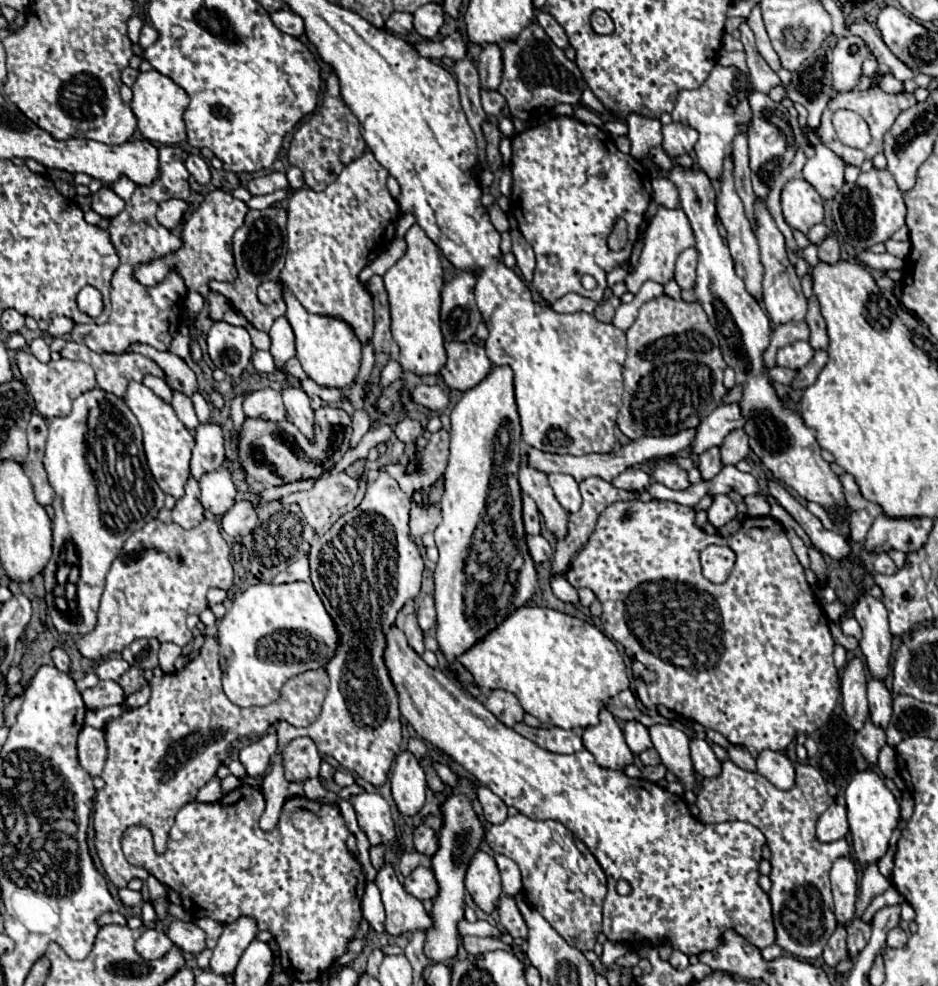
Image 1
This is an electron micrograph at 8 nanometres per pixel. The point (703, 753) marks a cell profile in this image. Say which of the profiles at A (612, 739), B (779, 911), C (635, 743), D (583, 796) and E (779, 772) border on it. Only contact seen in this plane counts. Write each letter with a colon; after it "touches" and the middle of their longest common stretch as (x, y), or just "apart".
A: apart
B: touches (716, 774)
C: apart
D: apart
E: apart

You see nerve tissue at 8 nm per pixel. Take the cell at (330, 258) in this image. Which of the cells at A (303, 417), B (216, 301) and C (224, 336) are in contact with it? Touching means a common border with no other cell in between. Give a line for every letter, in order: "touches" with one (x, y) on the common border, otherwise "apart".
A: apart
B: apart
C: apart

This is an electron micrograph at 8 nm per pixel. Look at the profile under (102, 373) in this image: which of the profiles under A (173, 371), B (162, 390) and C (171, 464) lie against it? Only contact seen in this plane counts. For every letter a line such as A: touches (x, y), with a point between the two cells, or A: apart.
A: touches (150, 359)
B: touches (152, 375)
C: touches (127, 385)

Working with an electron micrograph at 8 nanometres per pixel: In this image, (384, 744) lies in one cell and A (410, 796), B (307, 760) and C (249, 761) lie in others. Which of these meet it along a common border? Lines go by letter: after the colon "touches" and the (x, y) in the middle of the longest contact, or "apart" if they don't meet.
A: touches (393, 763)
B: touches (304, 736)
C: touches (277, 739)

